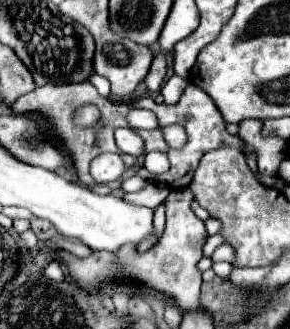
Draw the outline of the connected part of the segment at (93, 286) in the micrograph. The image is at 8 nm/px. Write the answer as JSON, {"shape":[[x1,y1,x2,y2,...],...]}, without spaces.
{"shape":[[188,187,172,189,166,197,166,229,162,239,140,253,136,245,124,245,116,251,92,251,88,257,80,259,68,251,58,251,58,259,68,267,70,277,76,281,78,289,100,293,106,283,122,283,132,289,152,289,168,299,172,299,182,311,200,311,200,283,202,275,196,263,202,259,202,245,208,237,204,223,192,213,190,203,194,195]]}

